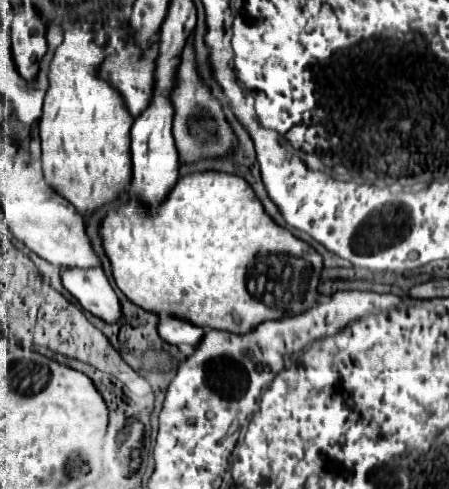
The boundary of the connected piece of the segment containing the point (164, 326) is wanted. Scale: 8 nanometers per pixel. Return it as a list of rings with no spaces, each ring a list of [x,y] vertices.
[[[161,315],[157,331],[159,331],[161,339],[171,343],[171,345],[187,343],[191,347],[195,347],[199,343],[199,339],[203,337],[203,333],[205,333],[201,327],[197,327],[189,321],[183,321],[179,317],[173,317],[173,315]]]

